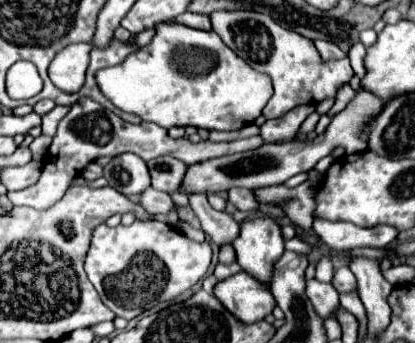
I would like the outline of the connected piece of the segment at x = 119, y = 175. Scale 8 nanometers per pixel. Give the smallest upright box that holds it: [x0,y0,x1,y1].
[105,152,151,196]

